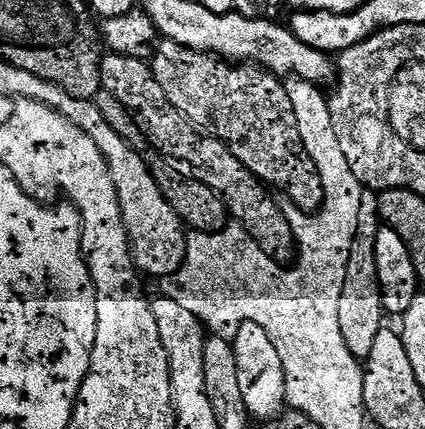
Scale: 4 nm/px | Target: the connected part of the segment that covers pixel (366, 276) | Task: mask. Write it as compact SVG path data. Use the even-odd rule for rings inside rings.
M363 191L356 238L348 254L348 270L344 274L344 290L340 290L340 334L344 334L348 350L352 350L352 354L359 362L364 362L368 354L372 354L376 334L384 328L382 291L376 274L376 234L379 227L378 196L373 191Z

